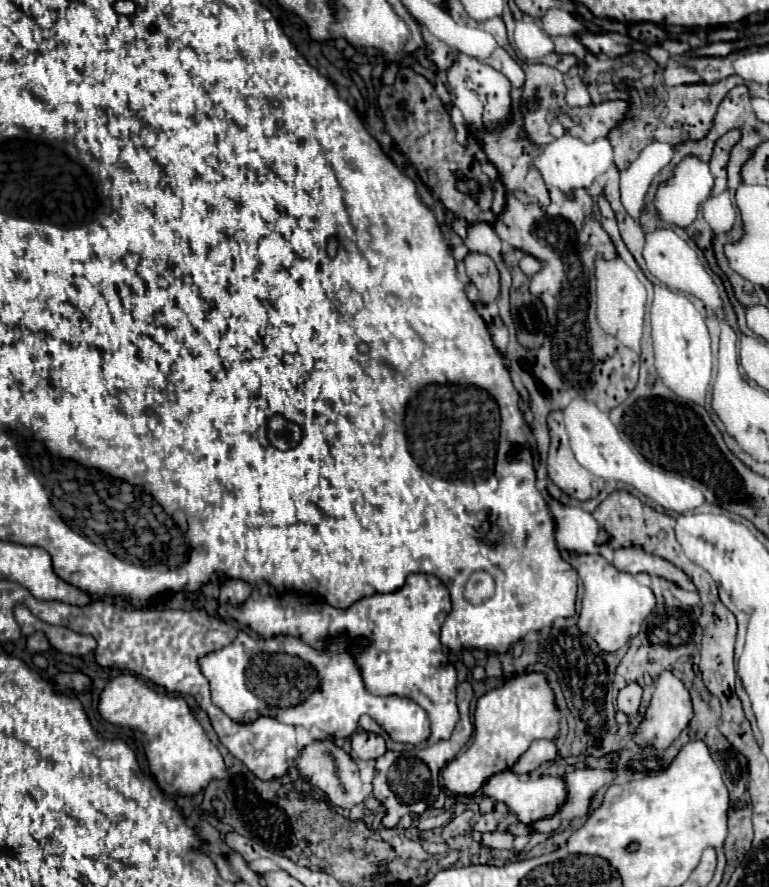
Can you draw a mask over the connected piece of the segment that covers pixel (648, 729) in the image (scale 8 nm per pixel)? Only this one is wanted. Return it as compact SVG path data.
M664 670L660 674L660 678L656 680L656 690L652 694L652 702L646 708L642 726L636 732L636 742L640 746L656 746L656 748L668 748L678 736L680 732L690 724L694 716L694 706L692 706L692 698L688 688L684 686L684 682L680 678L676 678L670 670Z

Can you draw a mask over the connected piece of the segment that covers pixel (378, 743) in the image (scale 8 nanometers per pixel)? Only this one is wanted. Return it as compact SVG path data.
M360 730L352 736L352 750L358 754L358 758L372 760L372 758L380 758L386 752L386 744L382 736Z

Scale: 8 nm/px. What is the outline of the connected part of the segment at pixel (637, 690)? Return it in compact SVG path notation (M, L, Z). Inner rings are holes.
M634 682L618 692L618 710L628 714L630 718L638 718L640 702L642 702L642 688Z

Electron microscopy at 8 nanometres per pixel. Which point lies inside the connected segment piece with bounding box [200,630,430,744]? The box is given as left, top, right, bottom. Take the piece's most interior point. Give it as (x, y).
(282, 677)

